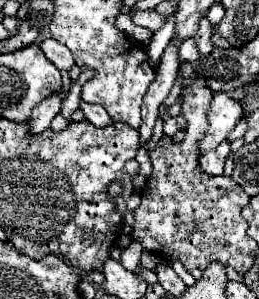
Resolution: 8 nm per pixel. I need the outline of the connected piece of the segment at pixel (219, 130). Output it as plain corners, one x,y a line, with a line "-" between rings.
218,91
208,111
208,129
204,131
204,137
200,139
198,155
204,155
216,149
226,139
228,131
232,131
240,119
242,119
242,105
230,99
224,91

